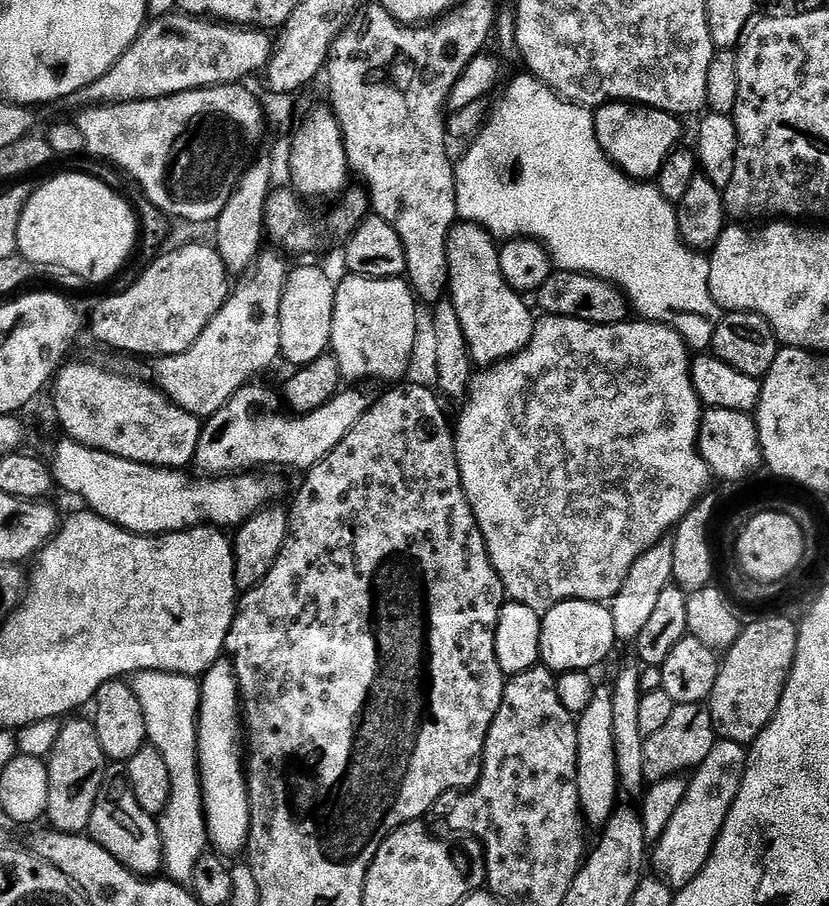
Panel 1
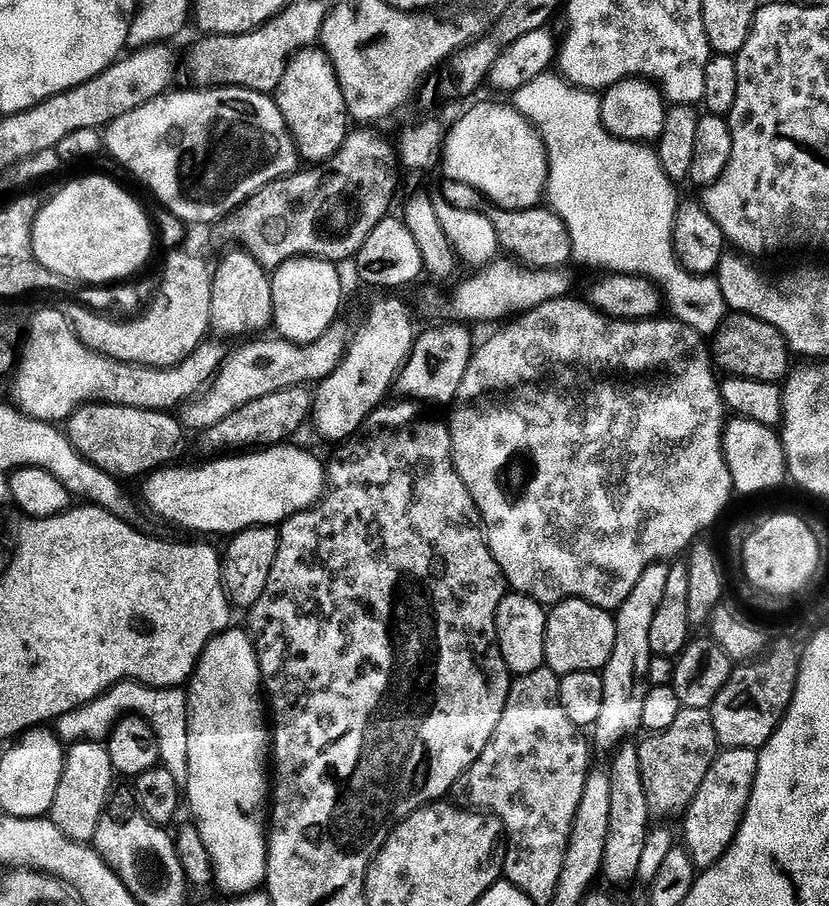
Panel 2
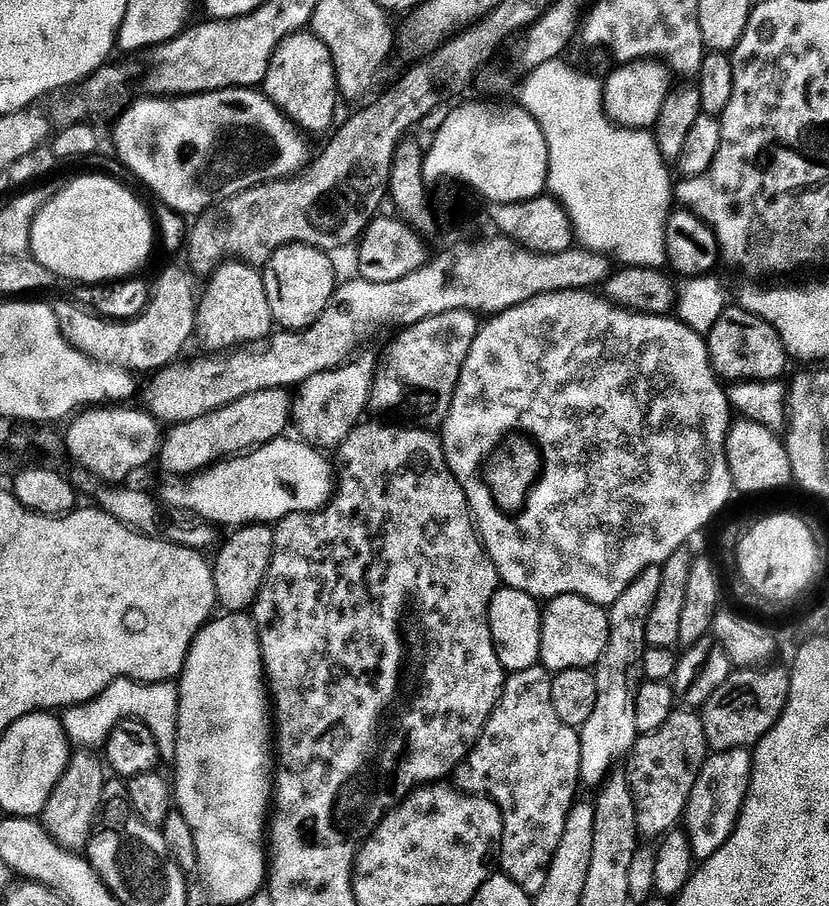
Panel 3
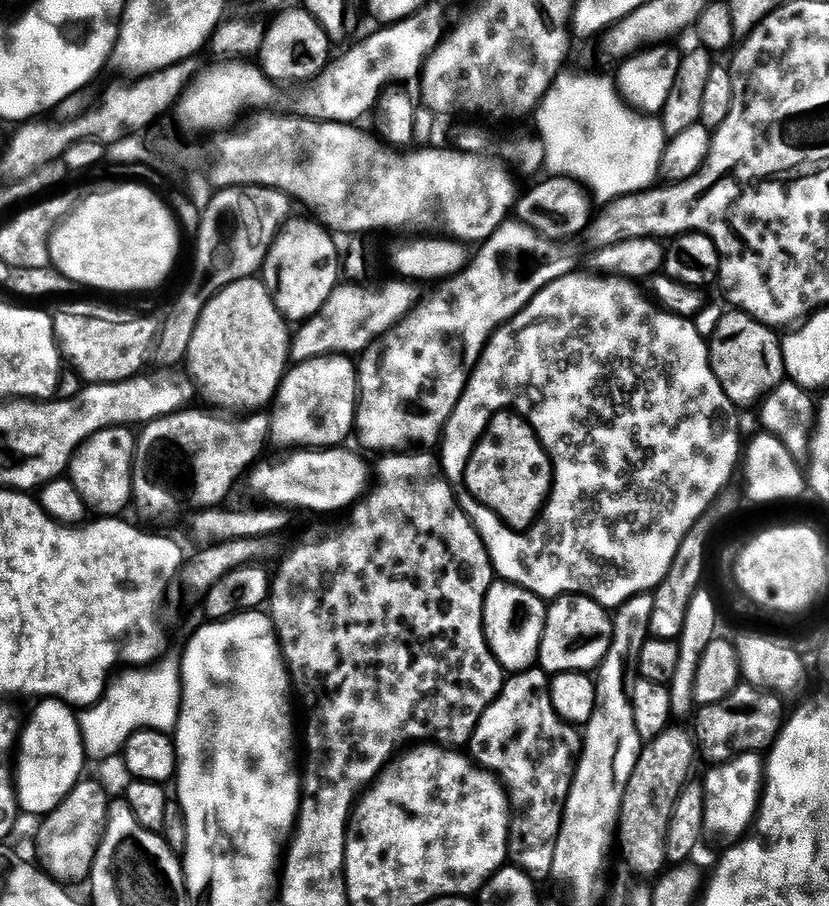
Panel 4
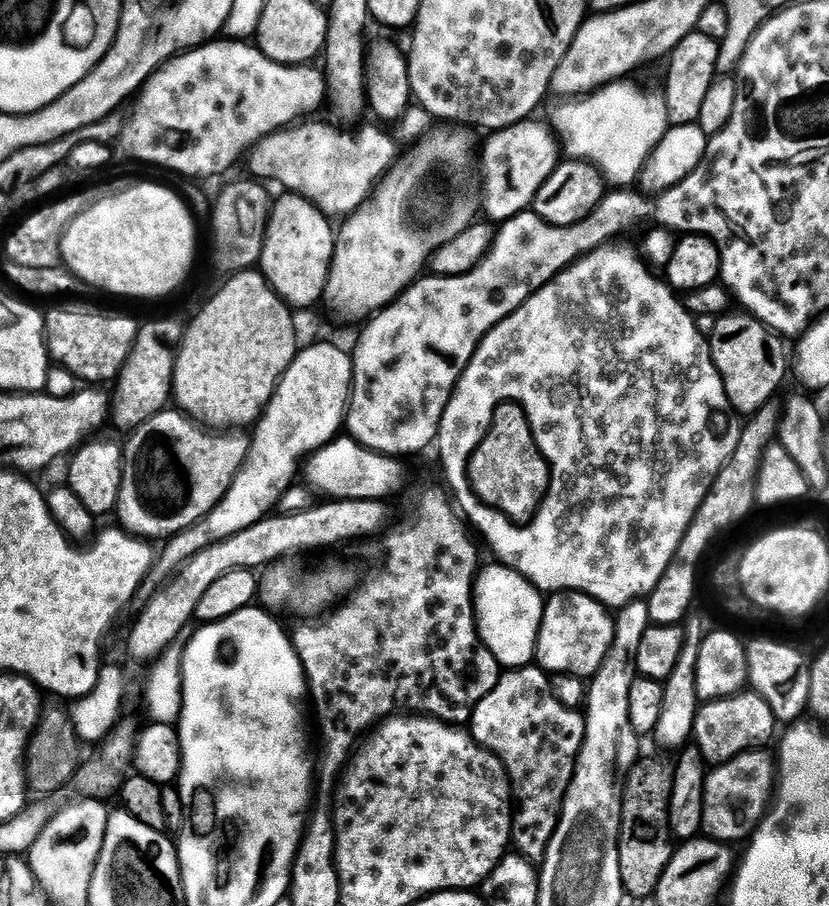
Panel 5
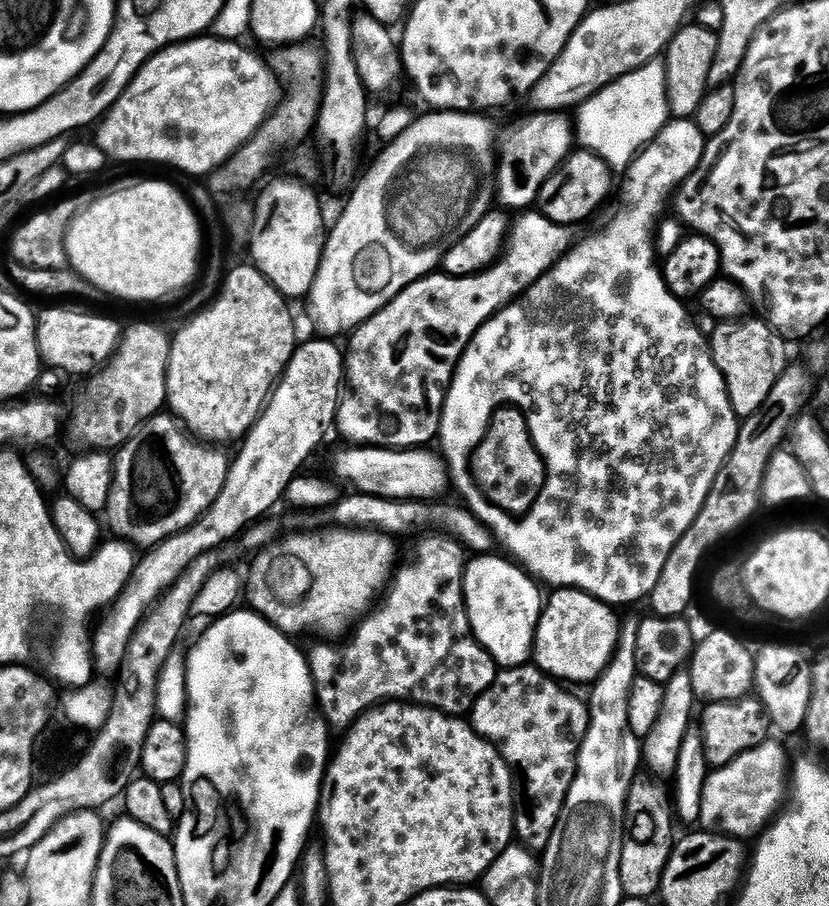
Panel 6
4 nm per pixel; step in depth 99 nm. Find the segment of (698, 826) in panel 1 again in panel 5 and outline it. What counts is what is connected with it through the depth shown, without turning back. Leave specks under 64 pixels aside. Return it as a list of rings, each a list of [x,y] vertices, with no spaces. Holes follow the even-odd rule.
[[[753,750],[743,752],[733,760],[713,767],[707,773],[704,781],[704,826],[703,831],[713,840],[733,842],[732,840],[747,841],[752,833],[760,826],[769,807],[770,797],[774,792],[774,760],[767,756],[767,751]]]

